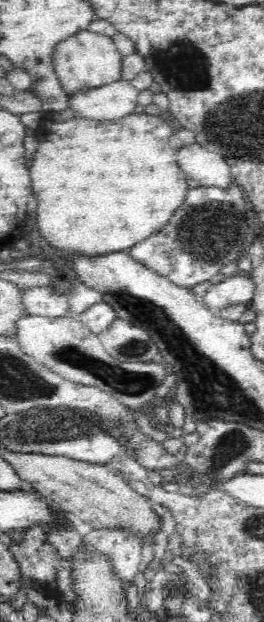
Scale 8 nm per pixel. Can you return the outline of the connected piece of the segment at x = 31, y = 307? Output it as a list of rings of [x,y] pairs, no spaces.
[[[38,287],[24,292],[25,309],[31,316],[58,318],[68,317],[70,304],[68,296],[57,294],[51,287]]]

